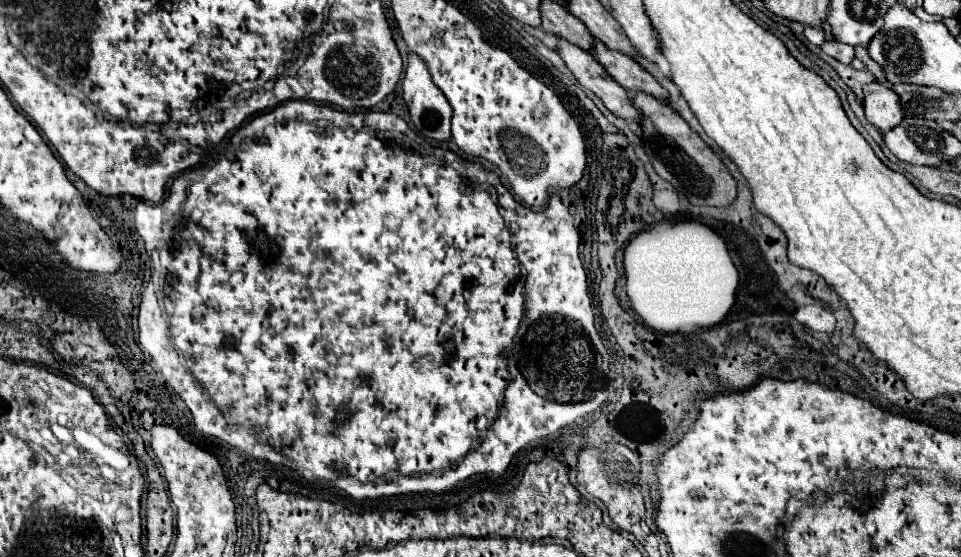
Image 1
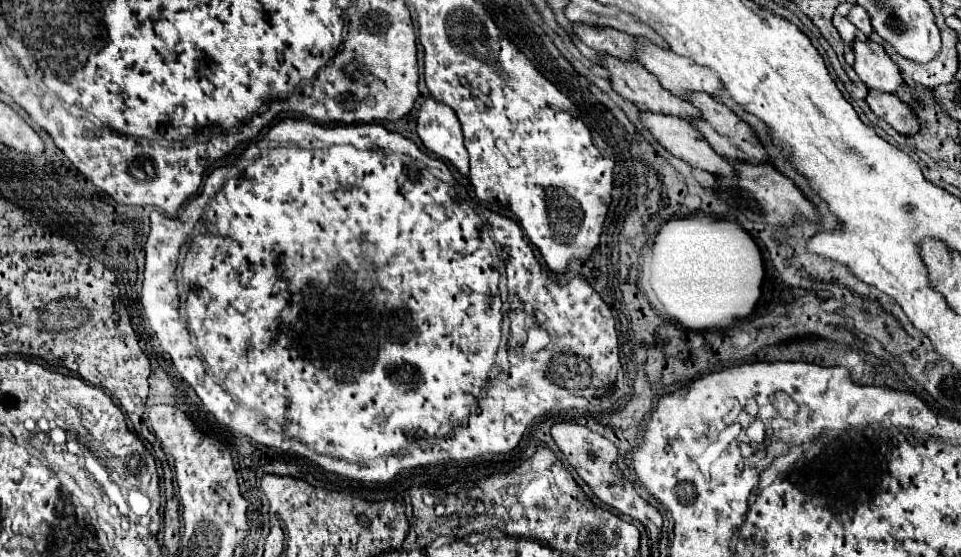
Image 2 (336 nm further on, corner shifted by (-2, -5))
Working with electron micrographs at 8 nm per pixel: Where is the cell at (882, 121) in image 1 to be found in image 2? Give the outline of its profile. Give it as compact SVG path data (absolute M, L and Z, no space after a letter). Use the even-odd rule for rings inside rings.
M857 39L853 43L853 53L855 53L853 69L869 89L879 89L883 93L897 93L903 87L899 67L887 57L881 45L869 39L863 41Z

